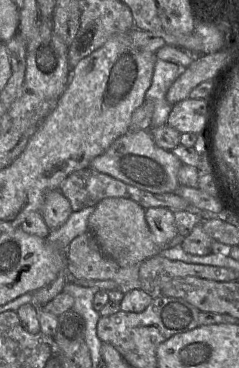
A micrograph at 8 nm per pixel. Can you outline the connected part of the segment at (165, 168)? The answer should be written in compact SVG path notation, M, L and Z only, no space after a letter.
M130 130L117 138L102 155L90 162L90 168L110 175L138 189L155 194L175 193L180 186L178 171L183 165L171 151L156 145L148 130Z

